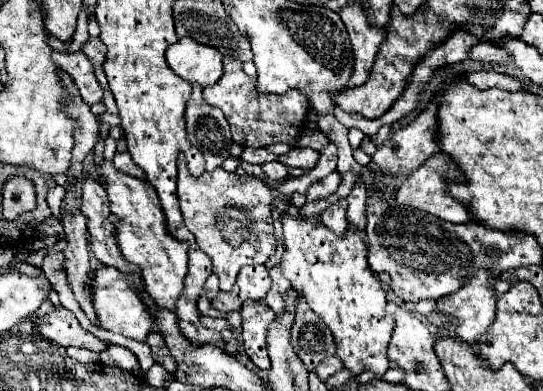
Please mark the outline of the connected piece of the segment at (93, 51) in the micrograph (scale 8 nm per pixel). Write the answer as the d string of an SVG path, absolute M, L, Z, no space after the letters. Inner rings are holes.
M99 39L87 41L87 43L83 45L83 53L89 57L89 61L91 61L93 67L103 67L103 65L105 65L105 55L107 55L107 51L105 51L105 45L103 45Z

